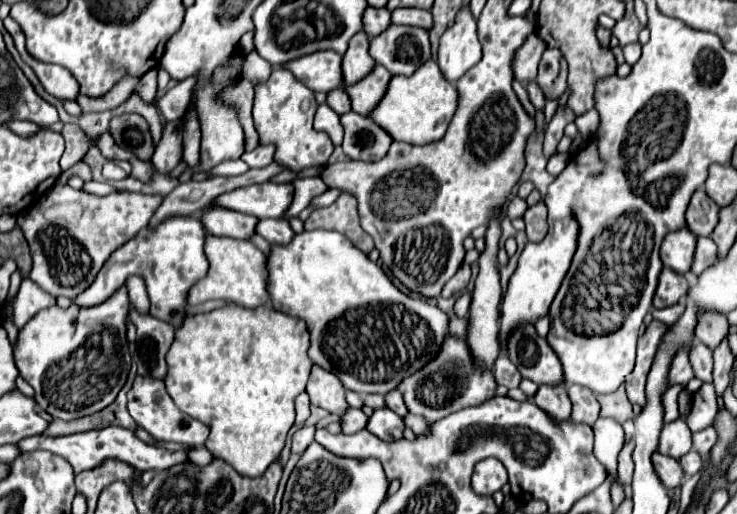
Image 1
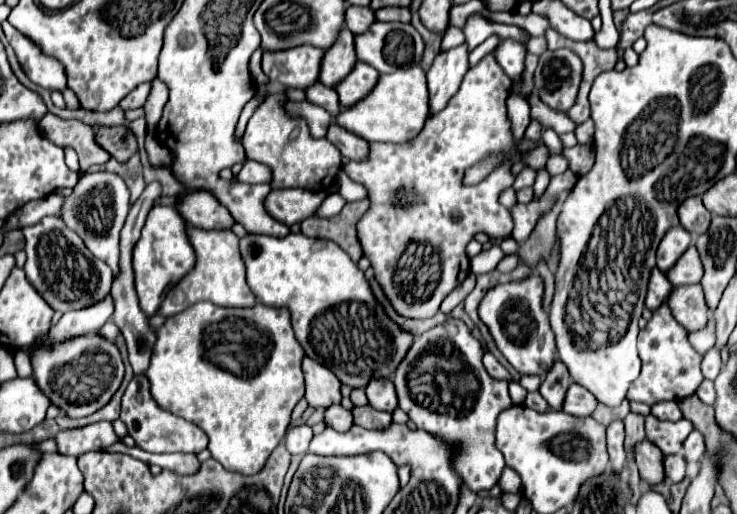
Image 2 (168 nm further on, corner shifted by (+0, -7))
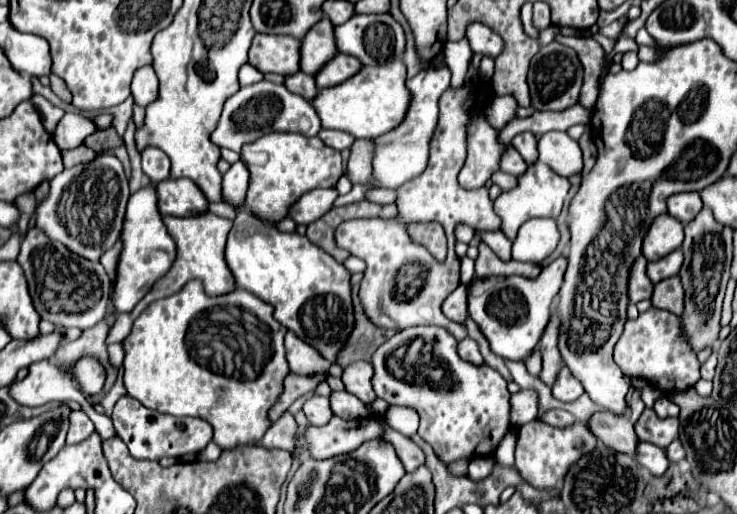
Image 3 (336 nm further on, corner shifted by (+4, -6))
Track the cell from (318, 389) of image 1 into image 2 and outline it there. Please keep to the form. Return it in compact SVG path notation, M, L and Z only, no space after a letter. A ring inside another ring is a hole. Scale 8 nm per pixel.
M303 359L303 373L305 373L305 399L309 407L331 407L341 403L341 381L323 365L315 363L313 359Z

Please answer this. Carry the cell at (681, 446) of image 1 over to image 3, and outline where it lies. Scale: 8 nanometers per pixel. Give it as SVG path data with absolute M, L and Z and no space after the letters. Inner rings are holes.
M645 408L639 420L635 422L635 432L639 440L647 440L659 448L665 448L679 434L679 420L677 418L659 418L653 408Z

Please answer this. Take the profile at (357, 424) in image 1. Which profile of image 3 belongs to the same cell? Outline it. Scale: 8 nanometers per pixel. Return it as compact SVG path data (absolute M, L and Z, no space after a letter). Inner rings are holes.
M313 394L311 398L305 400L303 412L311 426L325 426L325 422L329 422L329 418L333 416L333 412L329 410L329 400L325 396L317 396L317 394Z

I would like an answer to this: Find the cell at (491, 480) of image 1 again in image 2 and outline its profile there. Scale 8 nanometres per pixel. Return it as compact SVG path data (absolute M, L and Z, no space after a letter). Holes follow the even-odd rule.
M451 317L413 341L405 363L401 363L393 377L399 407L409 419L419 429L459 443L459 453L465 457L457 471L463 475L463 483L475 493L495 487L505 469L505 459L493 445L493 427L497 415L505 407L511 407L507 383L487 375L481 363L483 353L481 343L469 333L467 325Z

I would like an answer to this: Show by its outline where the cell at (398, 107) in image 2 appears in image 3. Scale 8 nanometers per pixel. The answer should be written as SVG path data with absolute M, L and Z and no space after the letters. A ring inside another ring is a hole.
M391 60L377 66L363 66L345 82L321 88L311 100L311 106L317 110L323 128L343 130L355 138L375 138L393 130L393 126L399 126L401 118L405 118L405 110L409 108L405 76L407 70L401 60Z

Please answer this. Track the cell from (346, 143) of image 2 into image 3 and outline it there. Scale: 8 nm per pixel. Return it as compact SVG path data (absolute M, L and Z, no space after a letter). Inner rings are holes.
M321 130L319 138L325 146L331 146L335 150L345 150L351 148L351 144L355 142L355 138L347 132L339 132L339 130Z

